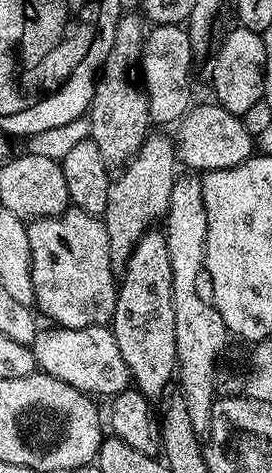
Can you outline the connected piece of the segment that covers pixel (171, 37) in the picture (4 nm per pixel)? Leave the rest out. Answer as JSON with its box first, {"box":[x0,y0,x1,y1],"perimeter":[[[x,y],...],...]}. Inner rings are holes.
{"box":[141,25,192,126],"perimeter":[[[155,25],[150,30],[143,44],[143,60],[141,62],[141,88],[147,95],[147,106],[151,112],[152,122],[174,126],[182,121],[188,109],[192,108],[191,101],[191,40],[186,28],[178,25]]]}

